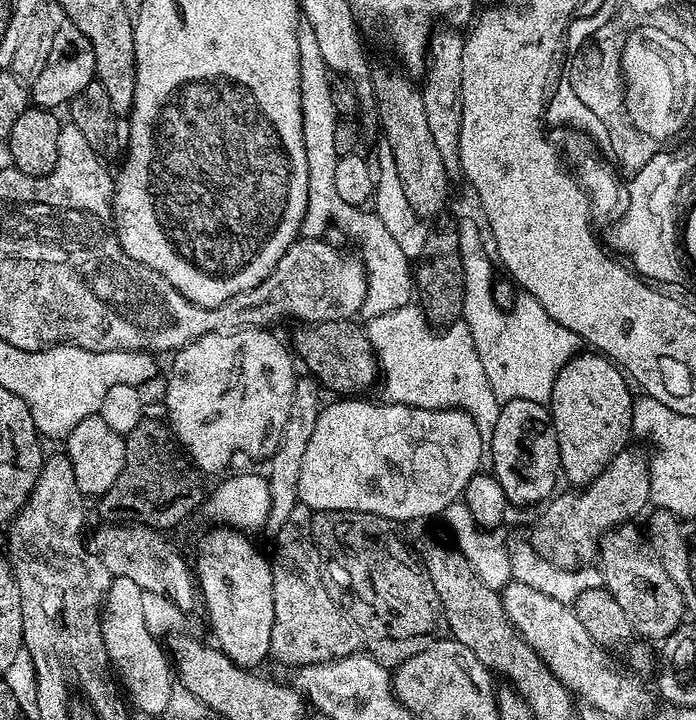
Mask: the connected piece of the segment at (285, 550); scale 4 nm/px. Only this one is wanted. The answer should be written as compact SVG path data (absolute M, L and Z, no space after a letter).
M296 504L286 526L274 534L276 549L270 552L274 578L274 630L270 630L270 656L280 664L289 664L292 670L304 664L321 664L335 660L337 656L348 656L362 644L355 623L328 593L329 585L313 555L314 548L309 540L312 513L306 505Z

